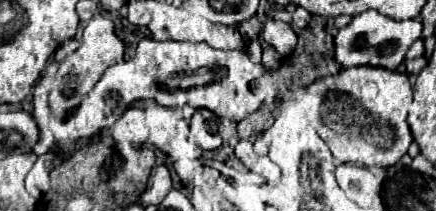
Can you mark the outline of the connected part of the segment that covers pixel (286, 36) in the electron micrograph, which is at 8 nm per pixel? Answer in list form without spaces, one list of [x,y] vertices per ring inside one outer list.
[[[267,20],[263,24],[263,40],[275,48],[281,56],[290,55],[297,44],[297,34],[291,24],[285,24],[281,20]]]

